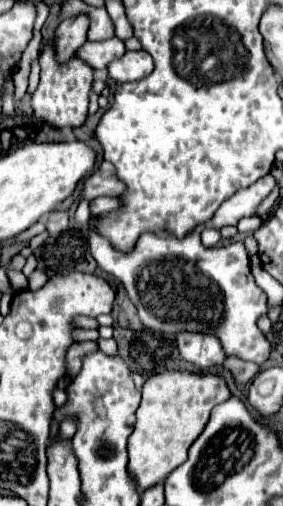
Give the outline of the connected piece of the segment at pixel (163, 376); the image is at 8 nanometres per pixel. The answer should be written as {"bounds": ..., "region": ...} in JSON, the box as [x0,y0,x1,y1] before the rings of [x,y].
{"bounds":[128,370,230,490],"region":[[[162,370],[152,374],[142,386],[142,402],[136,410],[136,426],[128,438],[128,470],[138,478],[138,488],[146,490],[186,462],[190,442],[206,426],[214,406],[230,398],[226,380],[218,374],[196,374],[188,370]]]}

